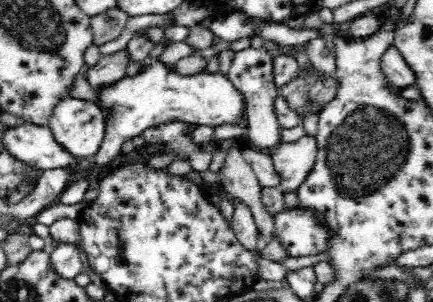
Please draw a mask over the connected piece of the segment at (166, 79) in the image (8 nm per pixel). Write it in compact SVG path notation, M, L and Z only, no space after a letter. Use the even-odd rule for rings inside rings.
M160 60L152 62L134 76L126 76L116 81L105 83L94 88L95 100L92 100L102 111L106 111L104 124L104 137L100 150L95 154L95 162L105 166L114 162L116 156L121 153L122 145L130 139L140 137L144 131L154 129L164 123L184 122L196 126L222 125L223 123L239 122L245 113L245 101L243 96L235 88L235 85L219 71L212 73L196 73L189 76L168 69Z

